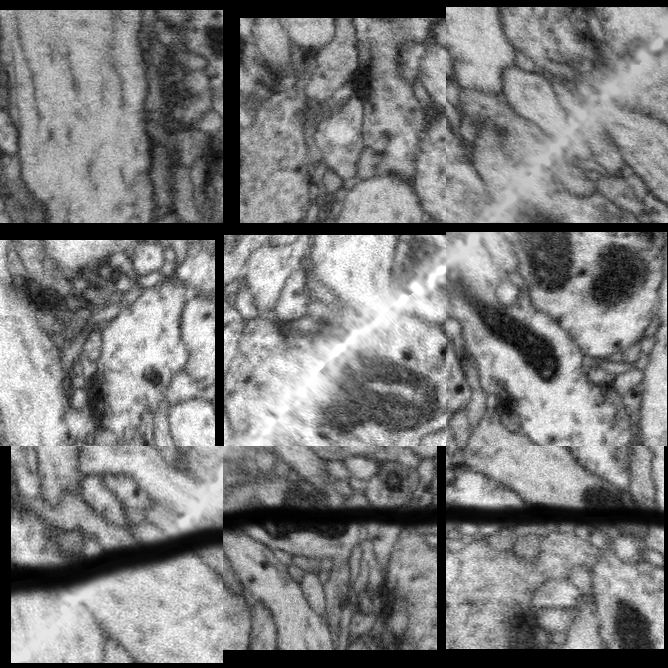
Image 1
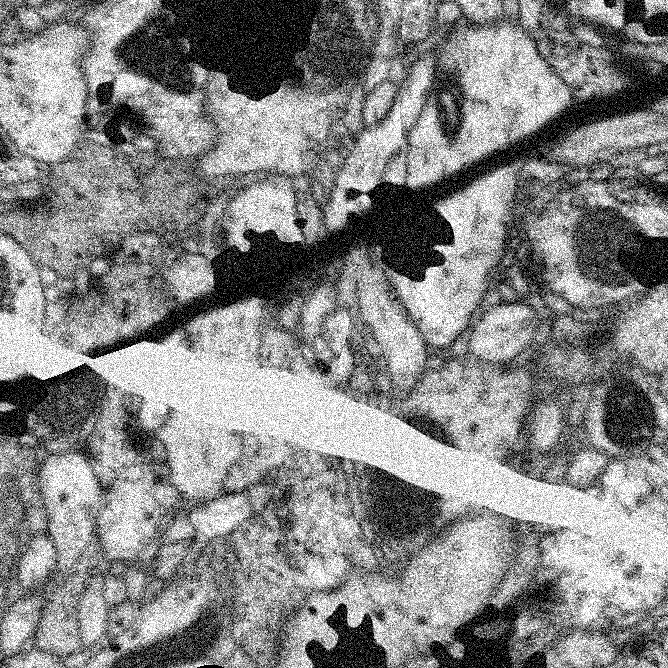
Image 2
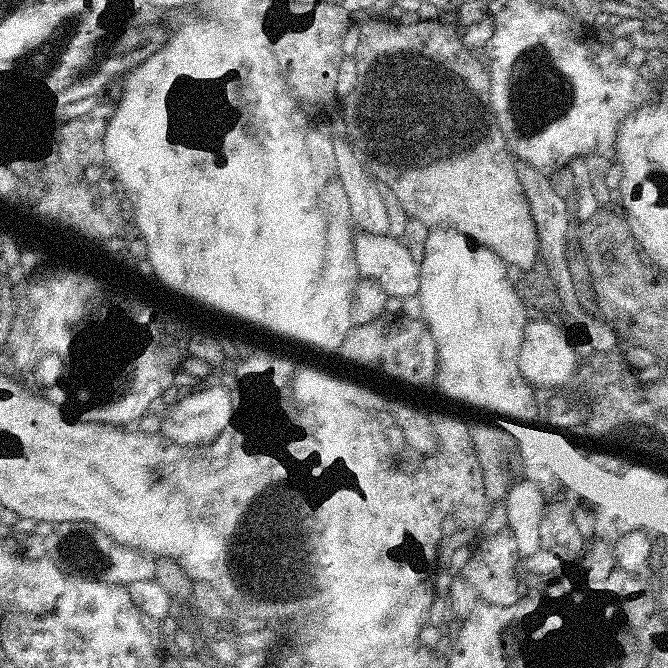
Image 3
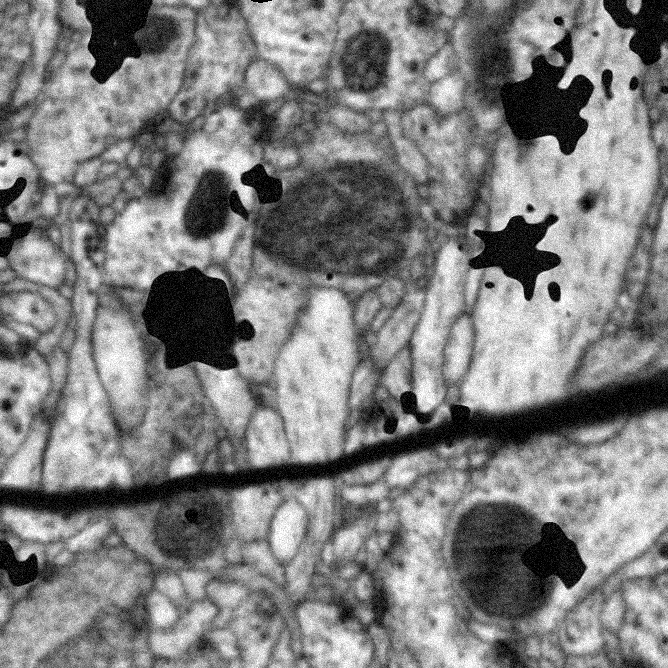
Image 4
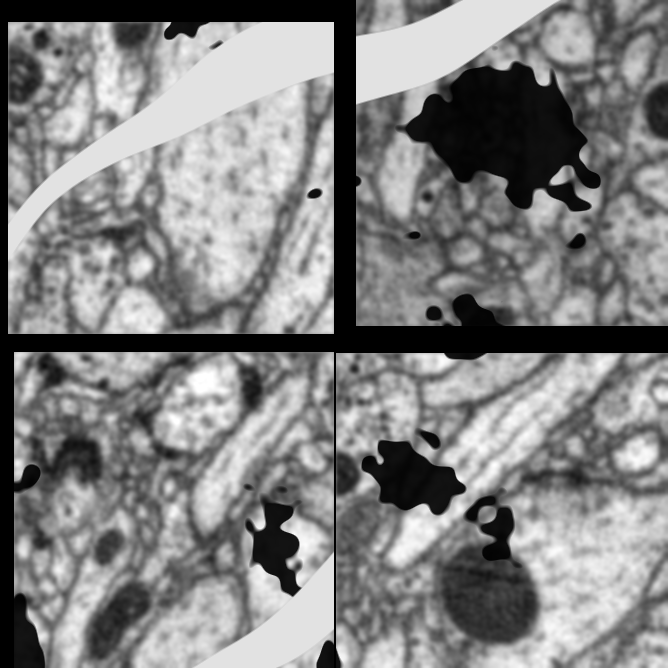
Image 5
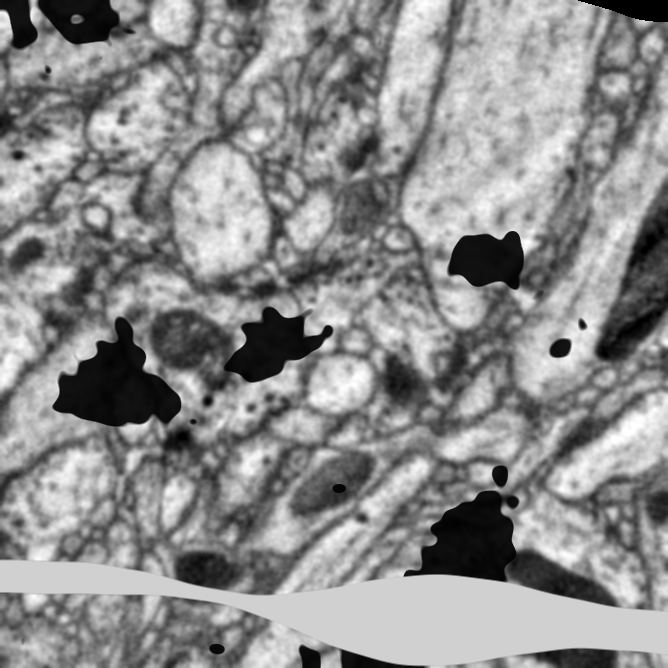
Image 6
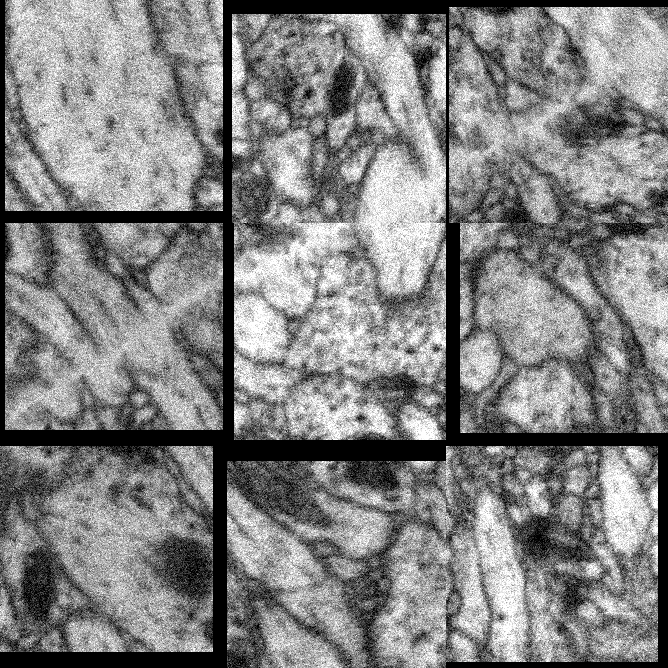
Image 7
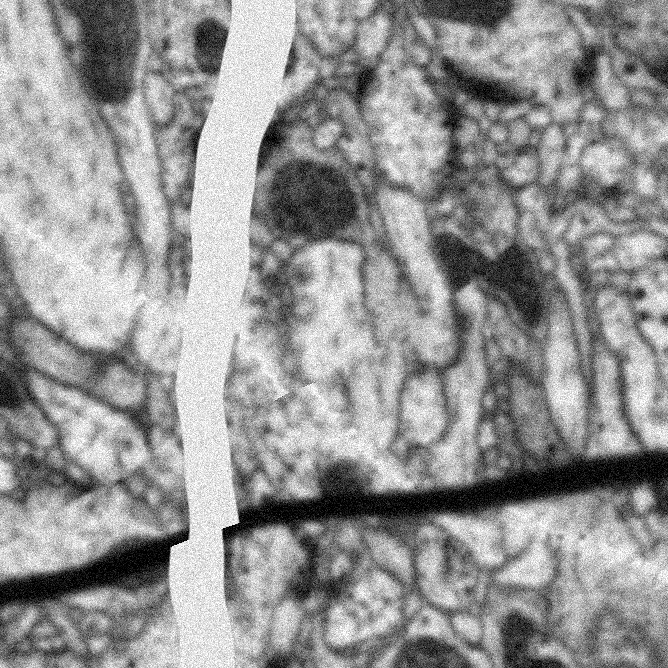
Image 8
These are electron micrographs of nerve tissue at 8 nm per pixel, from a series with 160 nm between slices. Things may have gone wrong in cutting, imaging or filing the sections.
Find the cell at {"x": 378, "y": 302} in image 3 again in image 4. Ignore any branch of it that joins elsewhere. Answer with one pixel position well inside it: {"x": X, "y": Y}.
{"x": 397, "y": 377}

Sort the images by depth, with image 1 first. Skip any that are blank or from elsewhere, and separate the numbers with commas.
1, 6, 7, 5, 8, 4, 3, 2

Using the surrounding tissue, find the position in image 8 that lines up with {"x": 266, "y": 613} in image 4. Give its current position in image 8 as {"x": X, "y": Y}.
{"x": 442, "y": 561}

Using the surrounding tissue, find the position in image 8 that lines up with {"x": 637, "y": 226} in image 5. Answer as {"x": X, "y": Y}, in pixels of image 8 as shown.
{"x": 377, "y": 524}

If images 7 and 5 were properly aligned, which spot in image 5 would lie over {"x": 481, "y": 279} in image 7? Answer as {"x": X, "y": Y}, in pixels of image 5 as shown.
{"x": 208, "y": 619}

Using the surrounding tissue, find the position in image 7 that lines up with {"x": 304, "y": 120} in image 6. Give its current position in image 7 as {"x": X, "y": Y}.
{"x": 314, "y": 96}

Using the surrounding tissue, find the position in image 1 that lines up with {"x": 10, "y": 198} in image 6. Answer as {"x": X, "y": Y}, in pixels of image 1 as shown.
{"x": 577, "y": 287}

